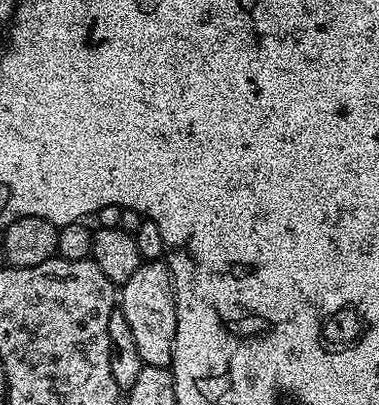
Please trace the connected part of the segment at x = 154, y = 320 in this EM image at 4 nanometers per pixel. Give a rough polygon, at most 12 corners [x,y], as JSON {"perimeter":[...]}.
{"perimeter":[[164,261],[120,284],[147,367],[173,361],[177,306]]}

